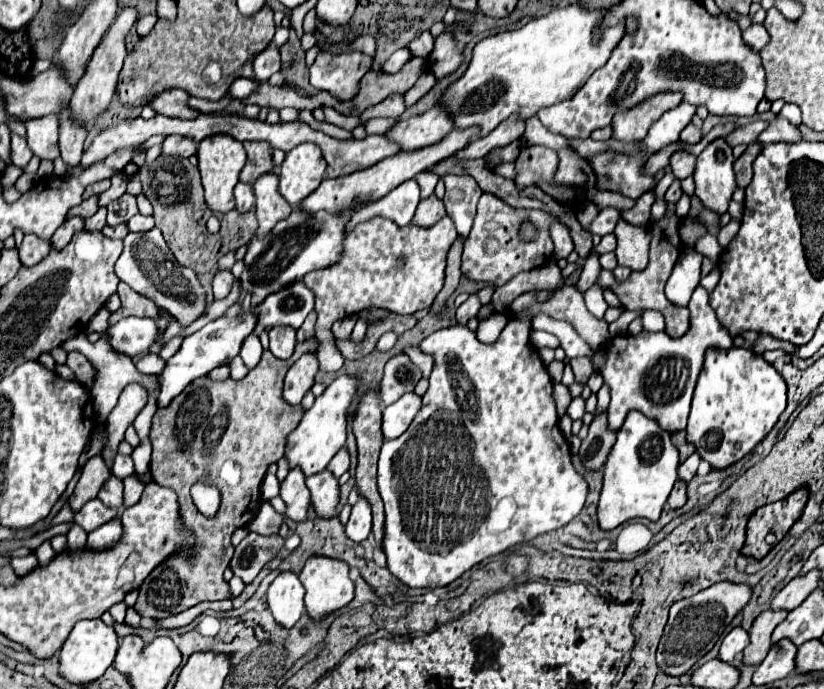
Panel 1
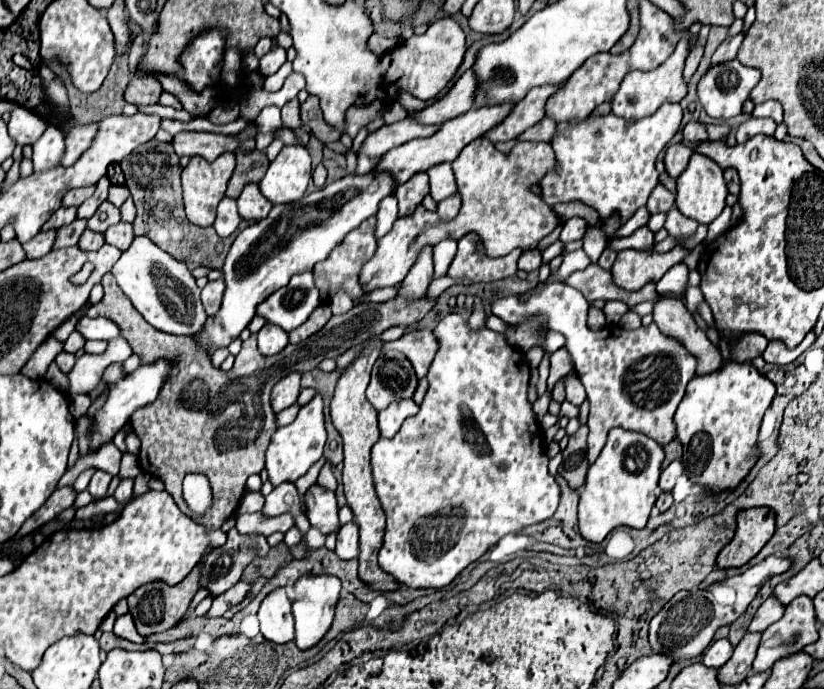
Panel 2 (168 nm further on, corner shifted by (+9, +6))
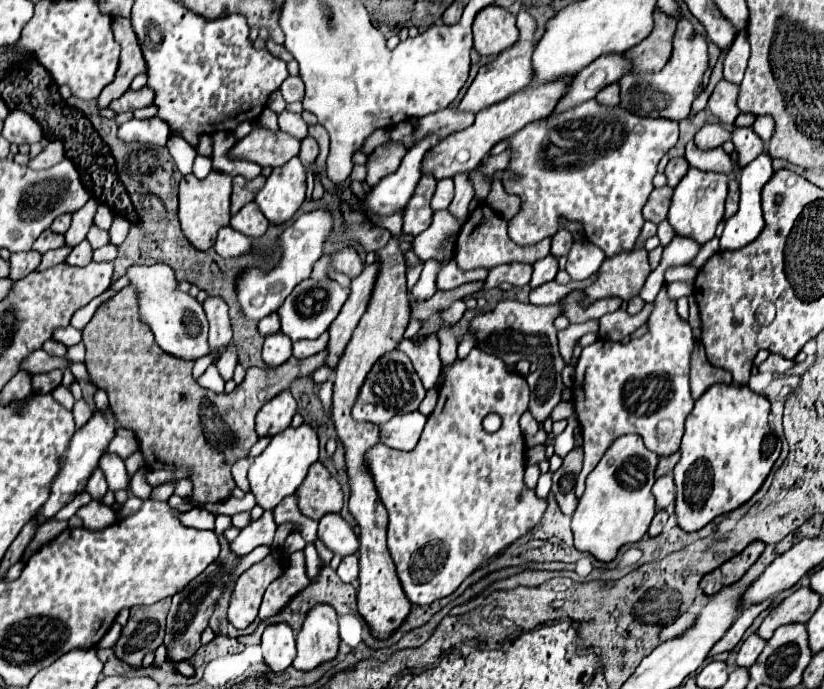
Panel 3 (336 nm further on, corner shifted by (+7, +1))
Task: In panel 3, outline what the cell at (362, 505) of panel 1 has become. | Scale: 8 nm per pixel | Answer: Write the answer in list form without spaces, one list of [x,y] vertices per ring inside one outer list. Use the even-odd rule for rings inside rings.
[[[346,556],[342,558],[340,566],[338,566],[338,576],[342,582],[346,584],[354,584],[358,580],[358,556]]]

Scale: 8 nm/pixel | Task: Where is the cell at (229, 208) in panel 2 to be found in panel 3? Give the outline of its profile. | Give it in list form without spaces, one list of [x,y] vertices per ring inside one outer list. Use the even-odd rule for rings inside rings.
[[[230,226],[218,232],[218,240],[214,244],[214,250],[222,258],[240,258],[244,254],[250,254],[250,248],[252,240],[248,236],[240,236],[240,232],[232,232]]]

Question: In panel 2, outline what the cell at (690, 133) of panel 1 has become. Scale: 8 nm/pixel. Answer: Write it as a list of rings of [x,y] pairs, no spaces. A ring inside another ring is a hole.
[[[690,121],[690,123],[686,123],[684,129],[682,129],[682,135],[684,135],[686,141],[706,141],[706,139],[708,139],[704,125],[698,123],[698,121]]]

